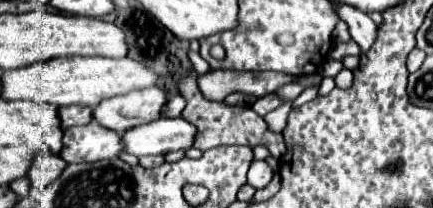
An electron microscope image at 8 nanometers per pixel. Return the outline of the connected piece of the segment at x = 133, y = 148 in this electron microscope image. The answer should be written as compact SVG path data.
M163 117L153 123L139 125L127 131L121 139L127 153L143 155L167 155L171 151L185 151L193 147L197 127L183 117Z

